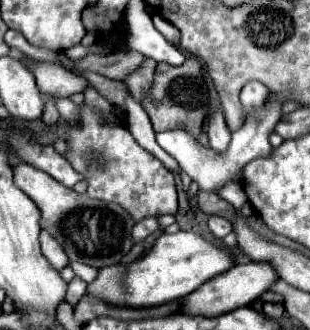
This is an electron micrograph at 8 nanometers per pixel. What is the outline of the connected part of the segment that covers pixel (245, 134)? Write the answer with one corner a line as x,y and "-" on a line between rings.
269,94
269,98
263,104
263,108
259,108
257,112
253,112
247,118
247,122
233,134
231,146
223,154
215,152
211,148
203,148
185,130
167,130
163,134
157,134
155,138
157,138
157,144
179,162
181,170
193,182
197,182
197,186
201,190
205,190
205,192
219,192
223,186
227,186
229,182
235,180
237,172
243,170
245,164
249,164
253,158
265,158
265,154
269,154
273,150
271,144
269,144
269,134
273,132
275,122
279,122
279,118
281,118
281,106
283,106
283,100
279,100
277,94

